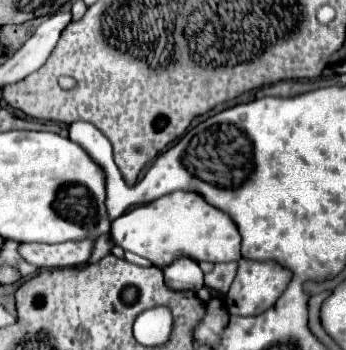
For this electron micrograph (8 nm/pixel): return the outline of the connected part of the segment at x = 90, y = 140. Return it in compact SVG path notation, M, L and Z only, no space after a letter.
M73 122L69 126L69 138L79 146L87 146L87 150L93 150L93 154L99 154L97 162L105 170L105 188L109 196L109 156L113 156L111 142L93 124L87 122Z

